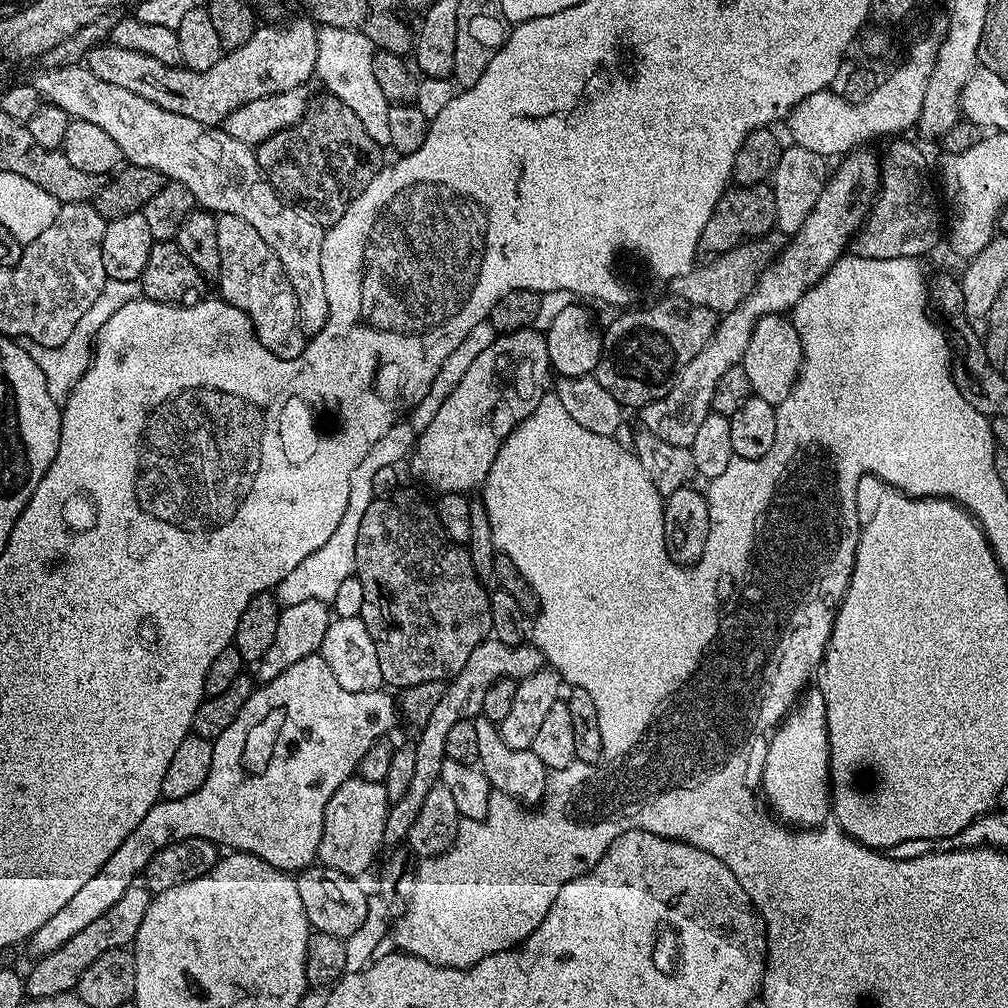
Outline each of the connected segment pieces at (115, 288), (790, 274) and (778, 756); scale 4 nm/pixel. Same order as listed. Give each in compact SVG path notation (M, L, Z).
M108 280L105 283L103 294L96 299L94 306L90 306L90 310L86 310L82 322L70 334L70 338L66 338L66 342L62 342L56 348L44 348L34 343L27 345L30 358L34 358L42 374L46 374L46 386L56 401L63 401L88 369L88 363L92 361L92 349L96 344L96 334L110 318L110 314L114 314L114 310L122 307L124 301L138 300L141 296L140 285L135 280Z
M853 150L839 161L841 164L837 168L835 165L814 210L810 210L810 218L802 222L779 256L757 278L756 285L748 291L748 297L732 312L725 312L717 319L714 334L676 375L672 389L661 400L639 409L643 431L662 438L662 442L691 448L702 422L712 412L714 386L718 386L718 378L722 378L730 366L743 361L757 322L764 316L787 313L845 255L856 233L863 228L880 191L881 161L874 153L864 151Z
M809 687L769 736L772 737L768 740L764 769L760 772L760 784L768 795L767 807L783 823L800 830L823 825L827 821L824 819L830 816L830 754L826 702L819 687Z

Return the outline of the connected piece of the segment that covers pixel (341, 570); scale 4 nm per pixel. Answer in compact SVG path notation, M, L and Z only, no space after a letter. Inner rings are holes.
M485 322L474 326L474 330L470 330L470 334L466 334L466 338L462 338L460 345L454 349L454 354L450 354L450 358L446 358L446 362L442 362L442 370L438 370L438 378L434 378L434 386L430 386L426 398L422 398L422 402L418 402L418 406L407 413L408 424L404 424L405 422L396 423L385 436L378 438L374 450L370 450L370 454L366 454L366 458L362 458L362 466L358 466L358 470L354 470L354 478L350 478L350 498L346 502L346 514L342 514L342 522L338 522L338 530L334 530L334 534L330 534L326 546L314 550L314 554L310 554L310 558L306 558L298 566L294 566L294 570L290 570L290 574L286 574L286 578L282 578L282 582L276 585L274 595L284 608L298 606L298 602L310 602L311 600L331 602L334 594L338 594L338 590L342 587L342 582L346 582L346 578L354 575L358 525L362 523L362 514L366 514L366 506L370 506L370 502L374 498L372 495L374 474L378 474L378 470L382 470L382 466L399 465L400 459L403 456L405 459L411 453L412 449L416 447L418 430L430 426L430 418L434 418L434 414L438 414L438 406L442 406L442 402L446 402L446 398L450 398L450 390L454 390L454 386L458 386L458 382L462 382L462 377L466 375L466 370L470 370L474 358L478 358L478 354L482 354L482 350L486 350L486 346L494 343L496 337L497 333L491 323Z

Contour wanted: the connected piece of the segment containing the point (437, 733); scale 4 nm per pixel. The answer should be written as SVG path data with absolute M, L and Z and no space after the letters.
M489 638L476 647L474 654L470 654L470 659L466 661L466 666L462 666L462 670L458 670L458 674L444 684L442 699L430 714L430 722L426 722L426 726L419 729L420 741L415 741L414 744L414 778L410 782L410 790L406 790L406 794L402 794L402 798L389 807L384 831L385 845L400 846L407 841L410 826L414 826L414 818L418 818L422 802L426 802L426 794L430 794L430 790L439 781L442 762L446 758L446 737L450 735L452 727L457 722L472 720L481 715L482 702L490 686L494 686L494 682L507 679L517 682L525 680L539 672L545 664L540 649L528 642L504 644L501 640Z

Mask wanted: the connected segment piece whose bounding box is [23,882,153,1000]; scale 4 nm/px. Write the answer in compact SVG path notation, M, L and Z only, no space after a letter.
M136 882L125 890L122 898L110 906L110 910L95 922L90 922L86 930L74 934L66 946L60 946L46 956L39 957L36 965L29 970L28 976L23 977L25 993L31 999L54 998L54 994L66 994L75 990L82 974L86 974L87 968L94 966L102 954L106 954L115 948L128 948L138 934L138 926L142 926L142 918L146 918L146 910L150 906L153 893L149 892L143 883Z

